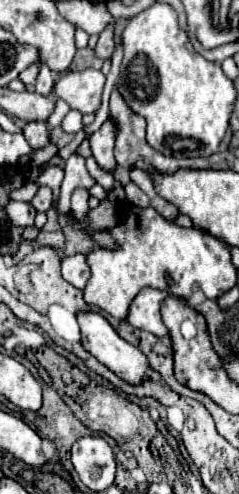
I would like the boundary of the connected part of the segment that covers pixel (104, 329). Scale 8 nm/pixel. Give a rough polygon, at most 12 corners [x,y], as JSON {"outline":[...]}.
{"outline":[[100,313],[76,315],[82,345],[128,383],[148,359]]}

